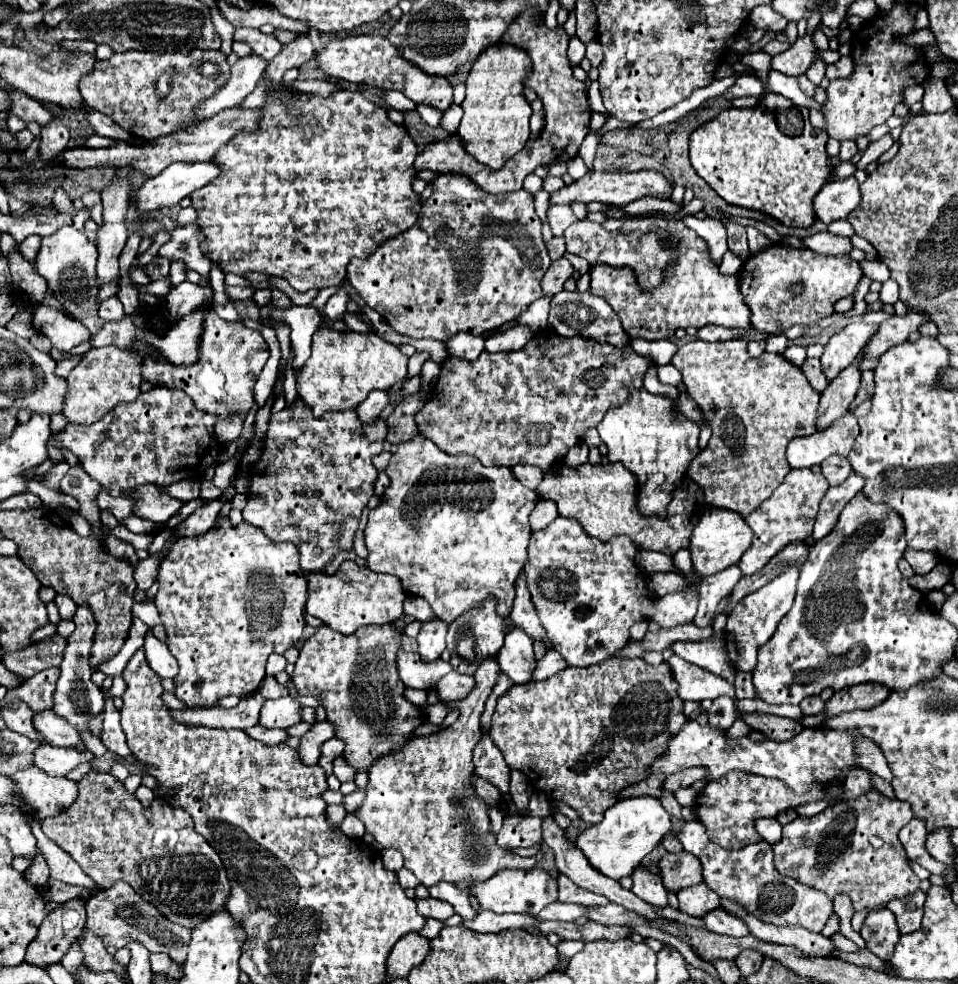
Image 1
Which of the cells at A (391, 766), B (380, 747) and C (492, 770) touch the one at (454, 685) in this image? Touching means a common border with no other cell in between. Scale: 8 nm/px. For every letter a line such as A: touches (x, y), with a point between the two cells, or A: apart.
A: touches (470, 690)
B: apart
C: apart

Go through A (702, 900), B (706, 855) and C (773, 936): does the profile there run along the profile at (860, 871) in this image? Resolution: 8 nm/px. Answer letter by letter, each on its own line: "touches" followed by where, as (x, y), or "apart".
A: apart
B: touches (795, 879)
C: apart

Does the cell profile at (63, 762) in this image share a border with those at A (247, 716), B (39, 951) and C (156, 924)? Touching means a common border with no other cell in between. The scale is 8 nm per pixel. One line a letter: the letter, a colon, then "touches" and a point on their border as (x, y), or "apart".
A: apart
B: apart
C: apart

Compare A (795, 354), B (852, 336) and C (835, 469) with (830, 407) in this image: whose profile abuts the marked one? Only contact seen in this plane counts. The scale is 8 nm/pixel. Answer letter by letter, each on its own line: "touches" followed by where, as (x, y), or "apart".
A: apart
B: touches (845, 367)
C: apart

